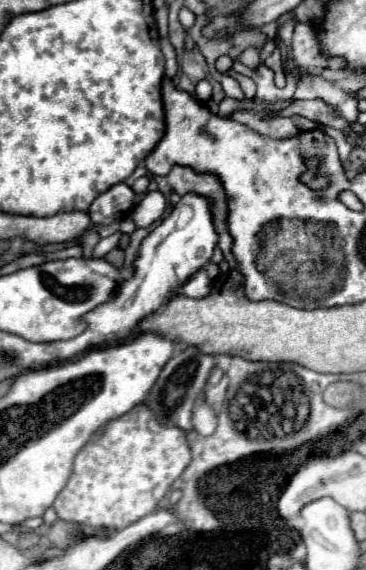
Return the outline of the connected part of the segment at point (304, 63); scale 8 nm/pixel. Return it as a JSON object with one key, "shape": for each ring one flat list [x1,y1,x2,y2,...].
{"shape":[[296,23,292,37,292,59,296,71,304,75,308,69,346,69,346,59,342,57,324,57,314,25]]}

